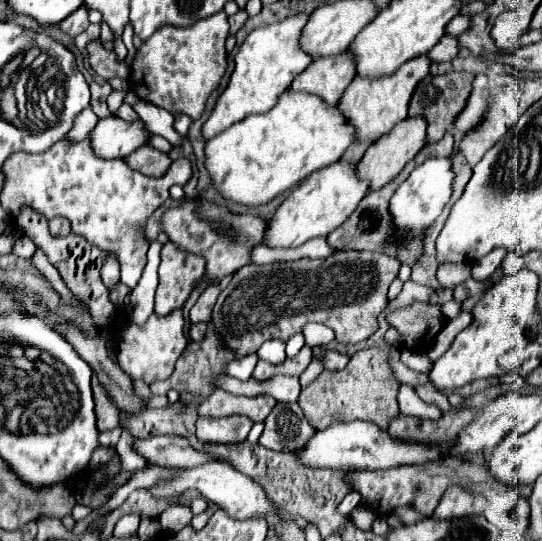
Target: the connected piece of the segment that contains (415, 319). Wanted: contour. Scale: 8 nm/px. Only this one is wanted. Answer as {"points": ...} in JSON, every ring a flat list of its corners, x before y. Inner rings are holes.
{"points":[[415,303,407,309,399,309,389,313,386,320,399,333,399,343,395,345,399,351,421,351,423,347,431,349,435,335,445,325,441,305,431,303]]}

